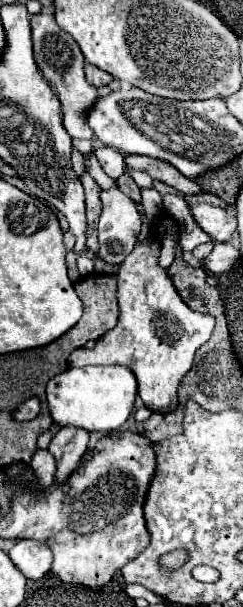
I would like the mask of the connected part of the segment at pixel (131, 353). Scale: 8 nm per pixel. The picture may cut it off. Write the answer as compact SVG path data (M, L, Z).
M145 239L119 265L119 271L117 271L117 299L119 299L121 315L119 315L117 327L111 329L107 335L103 335L97 341L95 349L85 349L85 347L75 349L69 355L69 363L73 367L81 367L81 365L123 365L123 367L127 367L135 373L137 391L139 391L139 397L143 399L145 407L155 411L155 413L169 413L169 411L173 411L173 407L179 405L177 389L181 385L181 379L191 369L195 351L209 341L209 337L213 333L213 327L215 327L215 319L209 313L192 311L183 303L183 299L175 291L171 279L167 277L165 269L161 269L157 265L157 257L159 257L159 243L153 241L153 239Z

